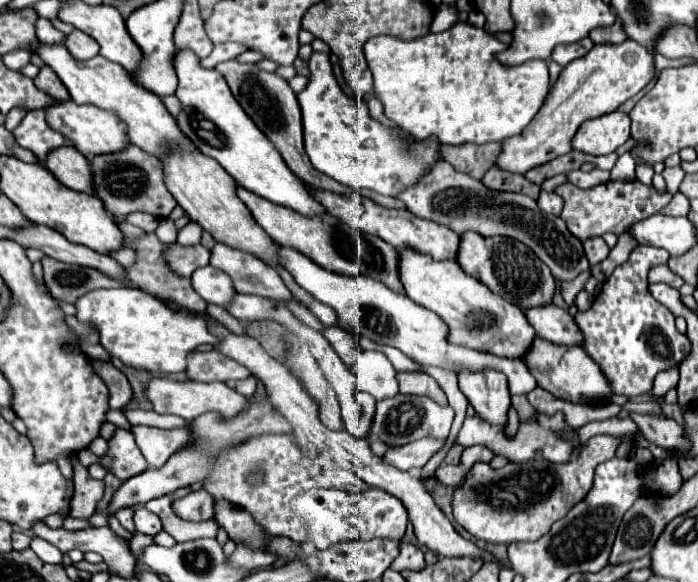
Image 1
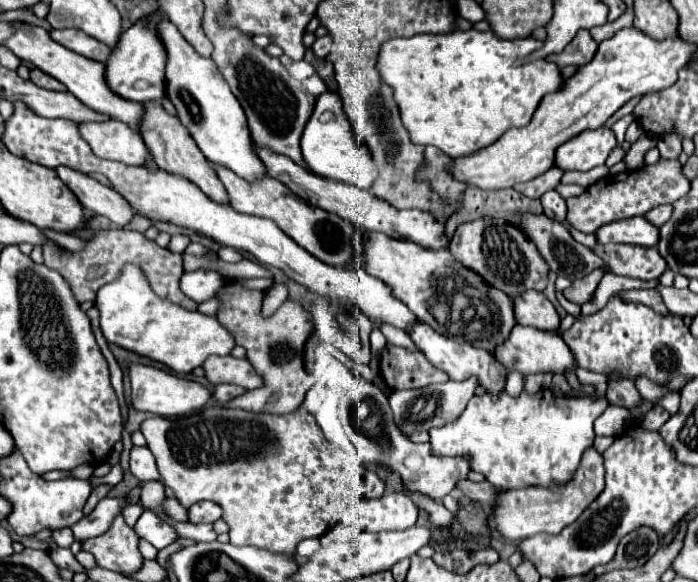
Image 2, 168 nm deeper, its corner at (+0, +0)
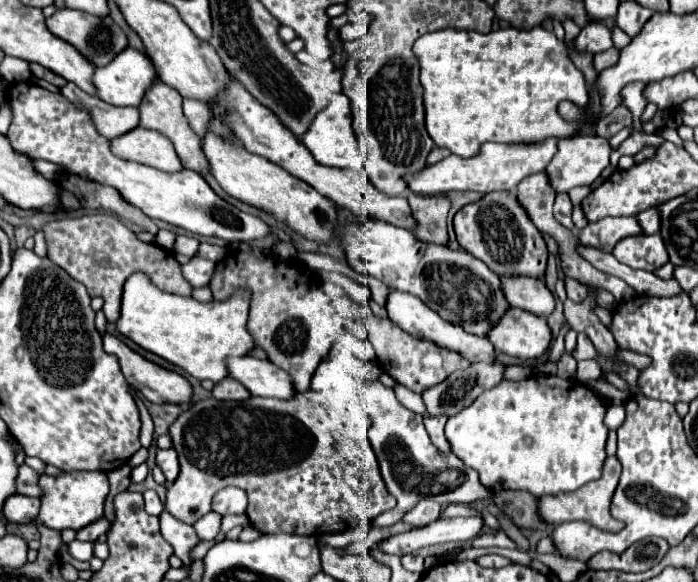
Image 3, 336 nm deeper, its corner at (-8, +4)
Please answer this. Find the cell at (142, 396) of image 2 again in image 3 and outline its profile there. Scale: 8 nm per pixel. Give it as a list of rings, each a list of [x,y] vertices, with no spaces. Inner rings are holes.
[[[110,334],[104,336],[104,350],[108,354],[118,356],[120,368],[122,368],[128,384],[134,386],[148,402],[152,402],[152,404],[186,404],[186,402],[190,402],[192,386],[182,374],[178,374],[174,370],[168,370],[168,368],[162,368],[162,366],[142,358],[138,352],[130,350],[124,342],[120,342],[116,336],[110,336]]]

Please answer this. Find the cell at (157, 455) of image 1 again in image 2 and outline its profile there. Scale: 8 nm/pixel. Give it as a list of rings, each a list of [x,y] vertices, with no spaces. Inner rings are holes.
[[[210,404],[198,412],[192,412],[192,414],[186,414],[186,416],[178,416],[178,418],[148,418],[142,422],[142,434],[146,436],[148,440],[148,448],[150,452],[154,454],[156,458],[156,464],[158,464],[158,470],[162,474],[162,484],[164,486],[170,486],[174,490],[174,496],[176,500],[188,510],[192,504],[200,502],[200,500],[212,500],[212,502],[218,502],[222,508],[224,508],[224,520],[228,522],[230,526],[230,542],[234,546],[256,546],[256,548],[268,548],[270,552],[286,552],[286,554],[294,554],[296,552],[296,546],[298,542],[302,542],[304,538],[318,538],[322,536],[328,526],[331,528],[341,526],[341,534],[350,533],[350,528],[354,524],[350,524],[350,516],[354,514],[354,507],[351,511],[350,498],[354,500],[364,500],[364,498],[378,498],[386,492],[386,484],[384,480],[378,478],[378,474],[374,470],[366,470],[362,460],[354,460],[348,452],[340,450],[340,448],[334,448],[324,436],[322,436],[322,430],[320,426],[316,424],[316,418],[306,412],[304,408],[298,408],[294,412],[288,412],[288,414],[256,414],[256,412],[246,412],[246,410],[240,410],[240,408],[224,408],[224,406],[218,406],[218,404]]]

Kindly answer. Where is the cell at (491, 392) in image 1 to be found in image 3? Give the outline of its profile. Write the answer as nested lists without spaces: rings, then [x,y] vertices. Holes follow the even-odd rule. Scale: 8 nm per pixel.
[[[390,292],[386,310],[388,310],[390,320],[396,322],[404,332],[408,332],[408,334],[412,334],[420,340],[430,340],[430,342],[434,342],[442,348],[452,350],[452,352],[458,352],[460,356],[464,356],[472,364],[474,362],[494,362],[496,360],[496,352],[494,352],[494,346],[490,344],[490,340],[470,336],[468,332],[462,332],[462,328],[442,320],[438,314],[434,314],[430,308],[426,308],[426,304],[422,304],[422,300],[418,300],[416,296],[410,296],[410,294],[404,294],[404,292]]]

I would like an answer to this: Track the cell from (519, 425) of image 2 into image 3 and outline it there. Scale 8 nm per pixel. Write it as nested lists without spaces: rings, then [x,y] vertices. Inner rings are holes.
[[[530,376],[520,382],[500,382],[498,386],[486,390],[474,404],[448,418],[446,438],[450,442],[452,454],[458,456],[466,466],[474,468],[480,482],[490,488],[510,488],[528,490],[534,496],[574,492],[580,486],[598,480],[602,474],[602,460],[606,458],[604,446],[608,428],[604,426],[606,404],[592,392],[592,388],[558,376]]]

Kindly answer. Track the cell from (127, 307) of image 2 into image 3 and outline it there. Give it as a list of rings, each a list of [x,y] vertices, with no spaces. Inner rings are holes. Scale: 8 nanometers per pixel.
[[[134,272],[132,276],[128,276],[128,280],[124,284],[122,310],[120,310],[120,318],[116,320],[116,328],[120,334],[130,338],[144,350],[162,356],[164,360],[168,360],[174,366],[180,366],[190,376],[194,376],[198,380],[210,378],[212,382],[218,382],[224,376],[228,376],[226,362],[224,362],[226,356],[246,356],[254,348],[254,340],[250,338],[250,334],[246,330],[248,306],[250,306],[248,292],[236,294],[234,298],[230,298],[230,302],[214,300],[214,302],[202,304],[194,298],[184,298],[184,296],[174,296],[170,292],[164,292],[164,290],[156,288],[156,284],[152,284],[152,280],[144,272]]]

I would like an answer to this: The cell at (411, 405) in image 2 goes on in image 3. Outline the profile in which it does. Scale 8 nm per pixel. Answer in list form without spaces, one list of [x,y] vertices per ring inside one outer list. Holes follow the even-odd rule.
[[[470,364],[466,370],[450,374],[444,382],[426,388],[422,400],[428,416],[454,416],[470,406],[482,392],[502,380],[504,364]]]

